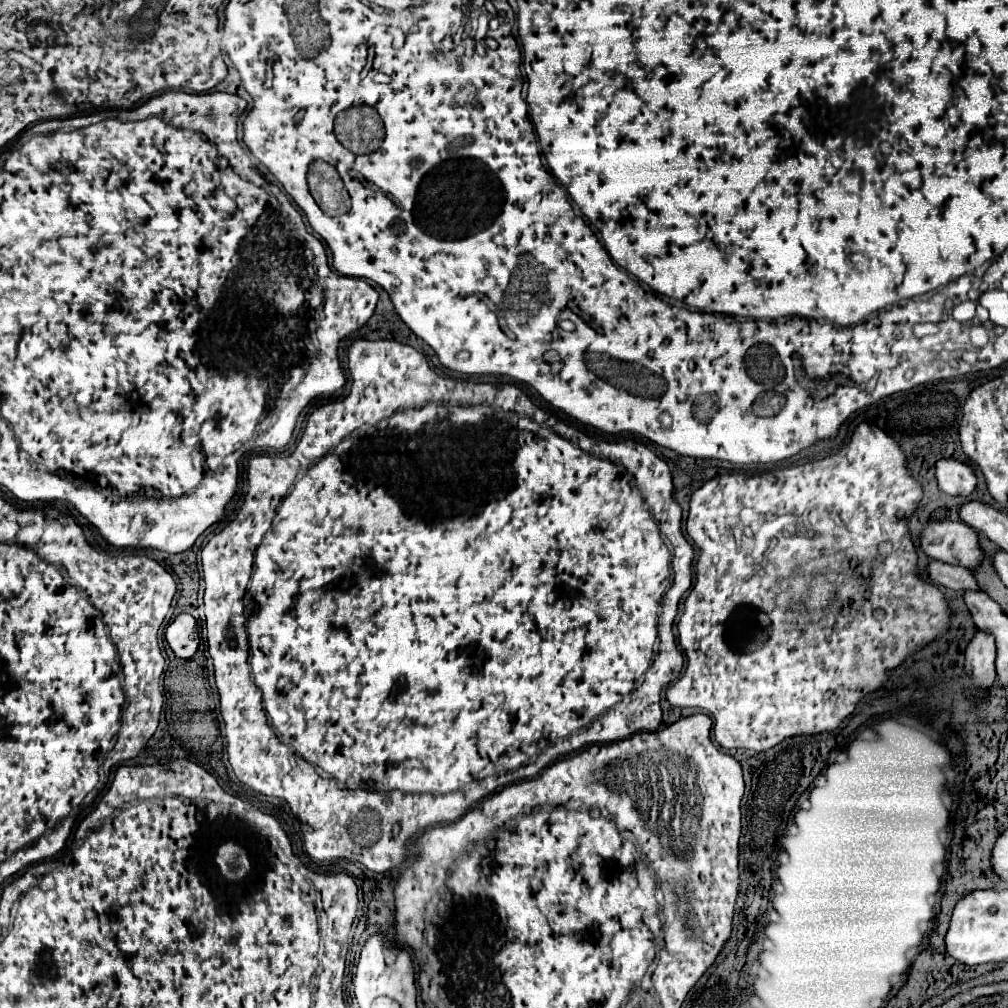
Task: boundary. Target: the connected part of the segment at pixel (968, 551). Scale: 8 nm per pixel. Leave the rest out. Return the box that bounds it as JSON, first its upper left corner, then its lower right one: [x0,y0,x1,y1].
[920,521,982,569]

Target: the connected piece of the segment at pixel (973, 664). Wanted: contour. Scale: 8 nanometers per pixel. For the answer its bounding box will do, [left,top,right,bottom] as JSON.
[966,629,996,689]

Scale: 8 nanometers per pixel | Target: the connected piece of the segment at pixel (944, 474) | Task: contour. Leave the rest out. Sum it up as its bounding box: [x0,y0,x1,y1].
[934,459,976,495]

